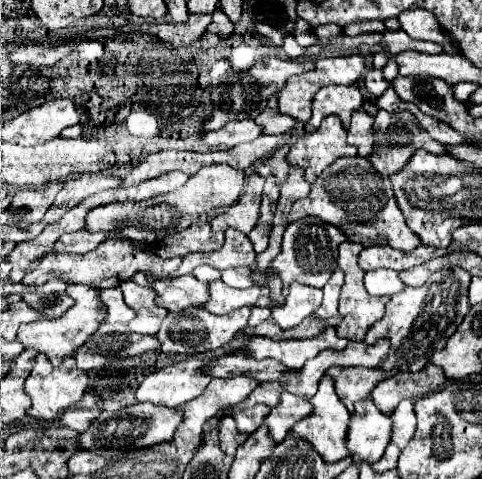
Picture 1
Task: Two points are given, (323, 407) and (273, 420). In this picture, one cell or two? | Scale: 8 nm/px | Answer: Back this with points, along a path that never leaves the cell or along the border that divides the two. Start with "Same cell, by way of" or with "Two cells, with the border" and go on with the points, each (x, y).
Two cells, with the border (291, 433), (291, 429), (298, 422), (300, 422), (300, 420), (307, 418), (313, 412), (313, 406), (311, 405), (309, 397)

